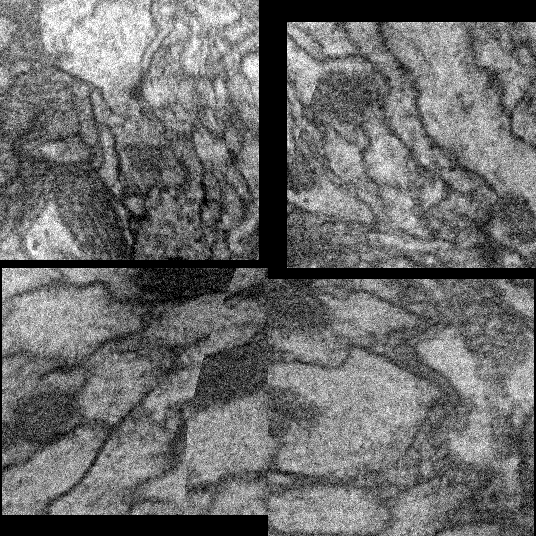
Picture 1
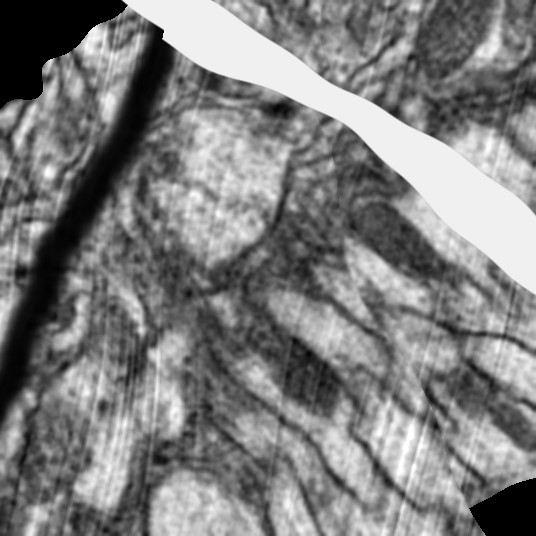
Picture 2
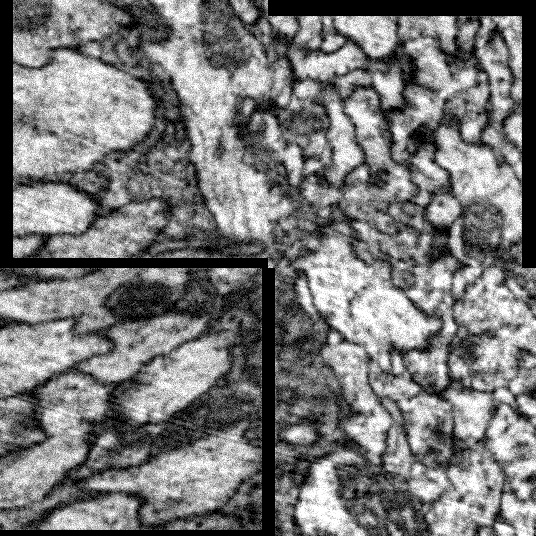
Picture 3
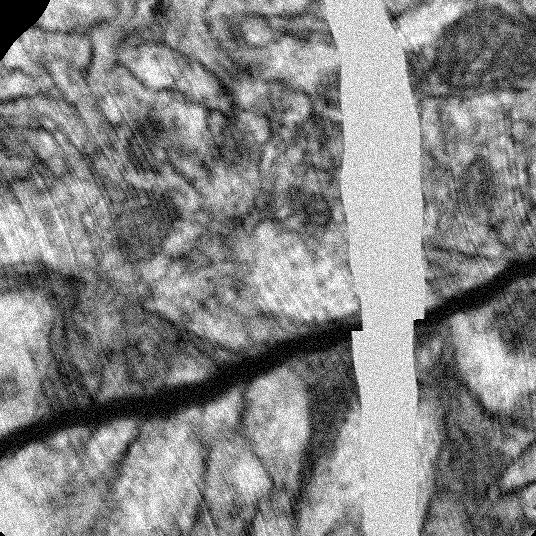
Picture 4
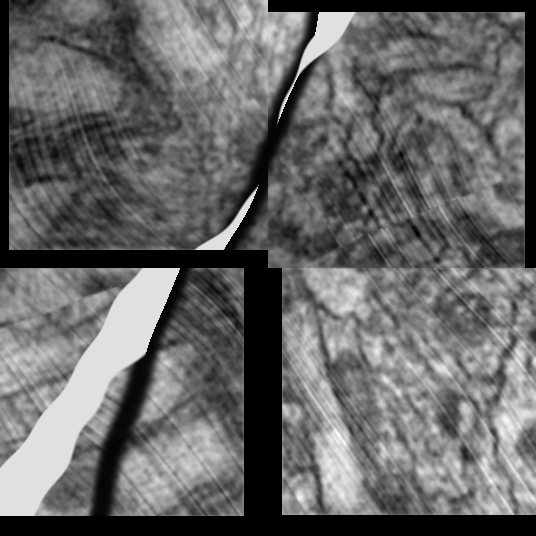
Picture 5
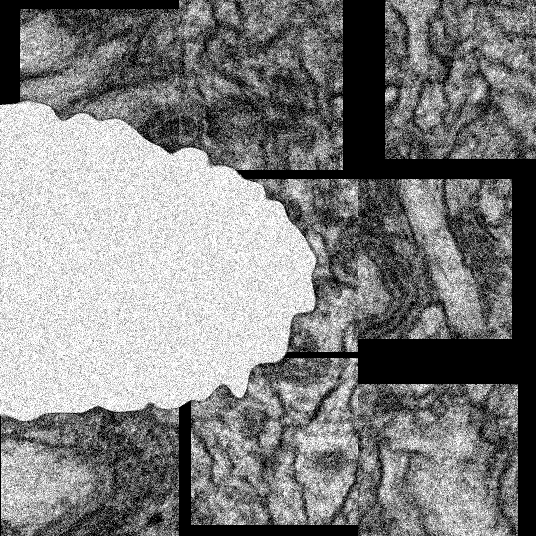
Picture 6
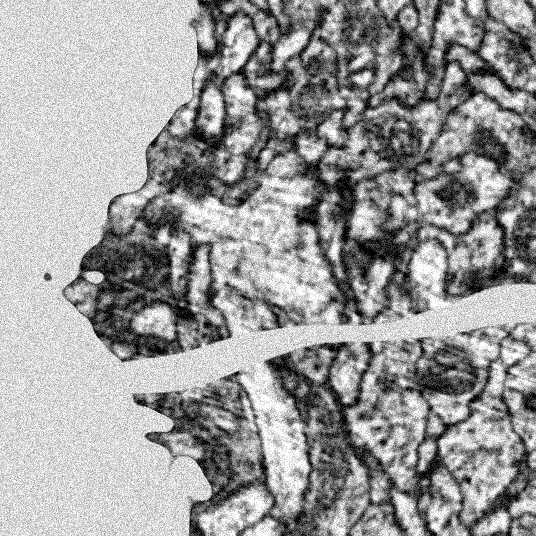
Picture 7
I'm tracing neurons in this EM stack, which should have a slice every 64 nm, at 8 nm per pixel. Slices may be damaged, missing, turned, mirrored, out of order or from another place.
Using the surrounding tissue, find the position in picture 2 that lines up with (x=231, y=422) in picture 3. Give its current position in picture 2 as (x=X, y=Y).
(x=401, y=223)

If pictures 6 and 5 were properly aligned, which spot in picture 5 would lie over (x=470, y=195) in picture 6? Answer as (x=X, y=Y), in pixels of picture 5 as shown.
(x=348, y=335)

